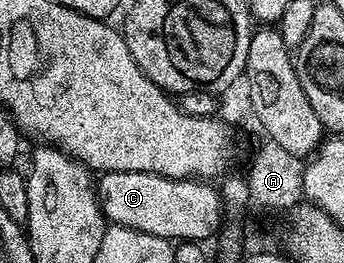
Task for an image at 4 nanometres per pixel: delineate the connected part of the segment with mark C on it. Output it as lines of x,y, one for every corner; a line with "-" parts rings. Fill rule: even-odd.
114,171
113,173
101,173
98,180
95,182
94,188
96,190
96,197
100,201
100,210
104,212
105,222
121,225
127,229
134,231
142,231
146,235
158,235
159,237
166,237
169,239
179,239
180,241
199,241
201,243
207,242
207,237
215,238
219,234
221,227
221,198
215,184
198,181
195,179
170,179
162,175
154,175
153,173
143,173
142,171

